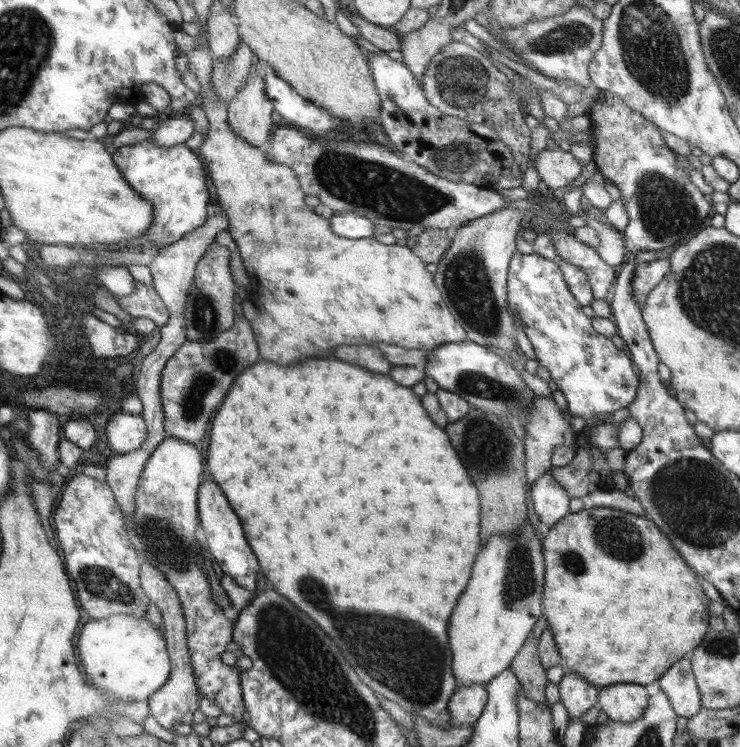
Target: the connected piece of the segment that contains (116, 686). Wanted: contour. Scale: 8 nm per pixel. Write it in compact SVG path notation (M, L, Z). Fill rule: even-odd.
M116 614L105 620L88 620L80 630L78 650L82 650L80 658L86 674L94 676L94 689L107 694L111 692L118 701L144 701L152 697L172 672L164 636L165 633L145 617Z

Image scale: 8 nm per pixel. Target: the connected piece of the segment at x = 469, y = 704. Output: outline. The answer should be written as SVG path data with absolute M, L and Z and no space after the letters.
M485 683L460 685L449 701L452 726L473 725L488 704L488 692Z

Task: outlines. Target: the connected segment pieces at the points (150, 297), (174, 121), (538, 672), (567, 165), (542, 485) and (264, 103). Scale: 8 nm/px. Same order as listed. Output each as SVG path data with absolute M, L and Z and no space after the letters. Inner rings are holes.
M134 280L134 291L128 296L117 297L118 304L124 312L136 318L150 318L157 326L164 326L170 320L170 312L166 314L166 304L152 285Z
M171 115L160 125L156 125L154 135L150 139L155 146L178 146L185 144L186 140L194 134L194 122L190 115Z
M531 633L524 645L522 645L521 652L514 657L513 664L509 666L517 675L524 692L538 704L546 704L546 696L544 696L544 688L548 684L546 680L546 670L540 662L540 655L538 654L538 638Z
M545 149L535 158L535 168L541 179L550 187L563 189L582 174L583 166L570 153L558 149Z
M550 473L544 474L531 486L530 500L533 500L532 510L538 515L545 529L557 525L570 514L571 497Z
M256 65L251 66L251 72L246 85L238 89L238 95L232 97L228 106L229 122L238 136L260 147L272 135L276 124L272 123L272 100L266 96L264 79L257 73Z

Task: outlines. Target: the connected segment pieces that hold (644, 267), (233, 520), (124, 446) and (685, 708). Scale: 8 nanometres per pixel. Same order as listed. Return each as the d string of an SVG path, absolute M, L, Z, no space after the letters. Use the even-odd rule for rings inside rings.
M670 257L640 263L634 268L633 294L639 306L644 304L648 293L668 275Z
M206 478L205 482L202 482L198 507L202 518L206 550L210 551L212 556L216 558L224 574L232 577L234 582L237 582L242 588L255 592L256 576L260 572L260 566L258 566L256 556L252 554L252 550L248 546L248 540L242 532L242 524L240 524L238 516L230 508L224 492L220 490L220 486L216 484L213 478Z
M118 410L107 420L106 438L117 454L140 449L146 441L146 424L142 420L142 414Z
M690 654L682 657L659 679L660 689L666 693L670 704L682 718L692 718L703 708L701 691L693 674Z

